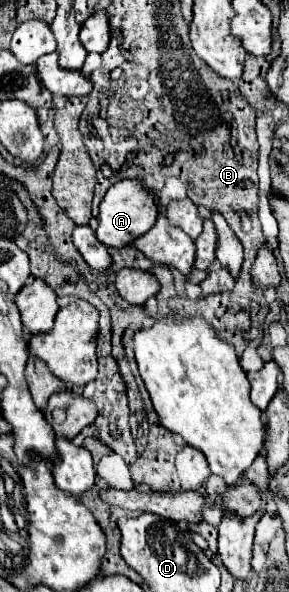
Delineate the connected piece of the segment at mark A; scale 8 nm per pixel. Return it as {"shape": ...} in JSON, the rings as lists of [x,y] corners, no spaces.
{"shape":[[[121,180],[113,184],[99,204],[99,226],[95,230],[97,240],[111,248],[123,248],[131,244],[137,236],[145,234],[157,220],[159,210],[153,200],[155,198],[151,196],[151,192],[147,192],[139,180]]]}

